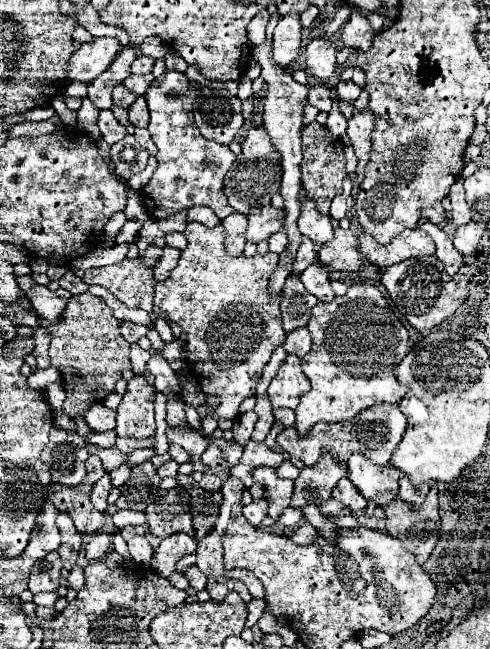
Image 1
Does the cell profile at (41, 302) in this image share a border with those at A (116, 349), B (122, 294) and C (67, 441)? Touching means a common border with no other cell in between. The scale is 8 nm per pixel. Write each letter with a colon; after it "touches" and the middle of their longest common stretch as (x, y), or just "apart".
A: touches (57, 318)
B: apart
C: apart

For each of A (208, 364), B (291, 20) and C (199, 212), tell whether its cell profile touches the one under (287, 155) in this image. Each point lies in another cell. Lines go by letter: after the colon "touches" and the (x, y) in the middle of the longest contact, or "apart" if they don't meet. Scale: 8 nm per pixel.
A: touches (269, 280)
B: touches (273, 58)
C: apart

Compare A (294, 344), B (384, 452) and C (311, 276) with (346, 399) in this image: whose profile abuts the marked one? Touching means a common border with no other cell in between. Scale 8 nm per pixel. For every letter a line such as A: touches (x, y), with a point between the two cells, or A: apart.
A: touches (311, 342)
B: touches (345, 420)
C: touches (327, 300)

